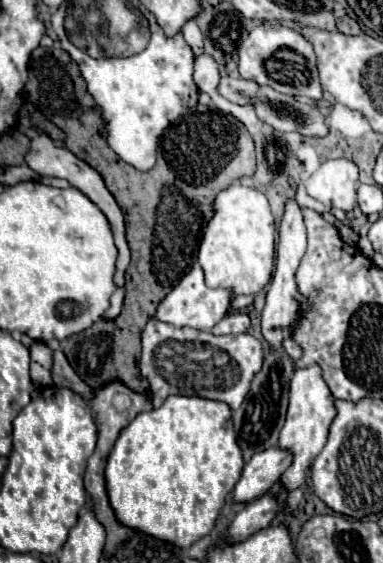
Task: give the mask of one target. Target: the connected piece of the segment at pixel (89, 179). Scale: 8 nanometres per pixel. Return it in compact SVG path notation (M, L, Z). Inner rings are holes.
M41 134L37 138L31 140L31 150L25 158L27 166L33 168L39 176L53 176L53 178L65 178L73 188L81 190L103 214L105 218L109 220L111 224L111 230L113 230L113 238L115 238L115 246L119 250L119 258L117 258L117 274L115 274L115 284L117 284L117 290L115 294L111 296L111 306L107 308L107 312L103 314L103 320L115 320L119 314L121 314L121 308L123 308L123 296L125 296L125 270L129 266L129 246L127 246L127 240L125 240L125 222L123 222L123 212L121 208L117 206L115 198L111 196L111 192L105 188L105 182L103 178L99 176L97 170L93 170L89 164L85 164L83 160L79 160L75 154L71 154L67 148L61 148L61 146L55 146L51 142L49 136Z

